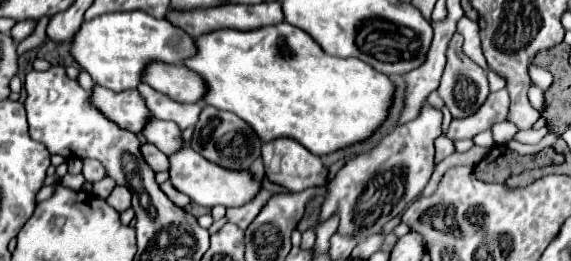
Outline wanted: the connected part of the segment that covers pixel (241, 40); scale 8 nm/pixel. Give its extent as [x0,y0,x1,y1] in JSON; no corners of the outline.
[184,22,396,156]

